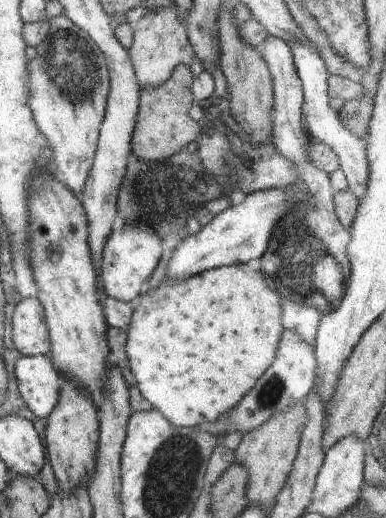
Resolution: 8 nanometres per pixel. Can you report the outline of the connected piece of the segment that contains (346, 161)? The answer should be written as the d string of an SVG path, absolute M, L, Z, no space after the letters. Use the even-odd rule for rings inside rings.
M289 42L288 45L291 48L295 68L302 84L304 102L301 112L303 112L306 130L313 142L323 142L337 154L339 167L343 170L348 182L348 190L357 198L361 198L365 194L367 182L369 182L366 139L351 134L351 131L348 131L342 123L338 112L334 111L329 105L328 78L330 73L326 69L320 54L311 50L311 48L307 48L305 44L299 44L299 42L293 42L293 44Z

